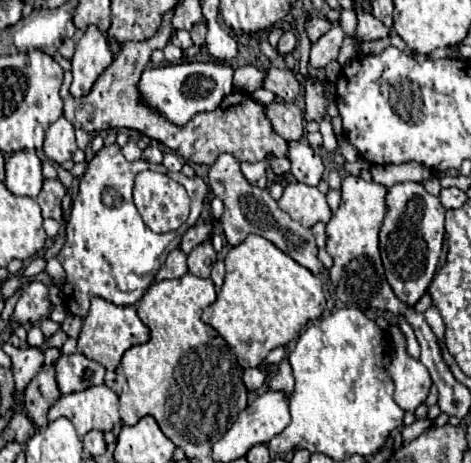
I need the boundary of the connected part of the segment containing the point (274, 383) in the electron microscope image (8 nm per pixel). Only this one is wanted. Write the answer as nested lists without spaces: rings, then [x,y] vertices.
[[[282,360],[278,364],[276,374],[270,374],[270,378],[268,378],[268,390],[284,392],[284,396],[288,398],[290,392],[292,392],[292,388],[294,388],[294,376],[292,376],[290,364],[288,364],[288,360]]]

